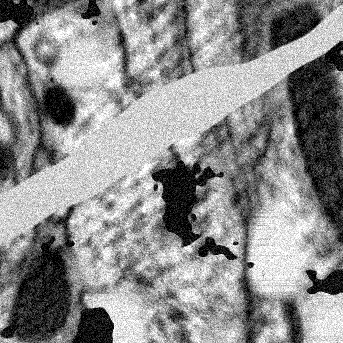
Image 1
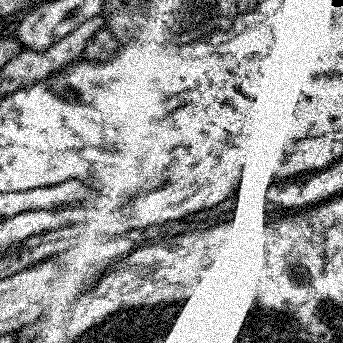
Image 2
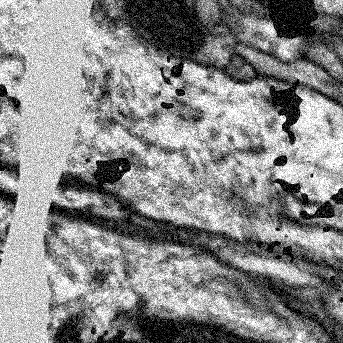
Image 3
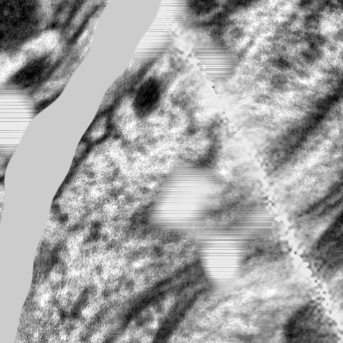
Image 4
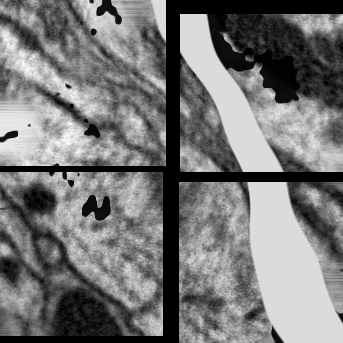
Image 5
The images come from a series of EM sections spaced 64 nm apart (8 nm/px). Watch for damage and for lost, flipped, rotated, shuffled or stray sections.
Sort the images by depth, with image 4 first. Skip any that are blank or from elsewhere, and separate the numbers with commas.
4, 1, 5, 2, 3

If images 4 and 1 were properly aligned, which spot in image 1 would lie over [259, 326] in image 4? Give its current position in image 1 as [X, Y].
[332, 256]

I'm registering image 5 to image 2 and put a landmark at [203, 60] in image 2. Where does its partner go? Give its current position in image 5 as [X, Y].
[132, 294]

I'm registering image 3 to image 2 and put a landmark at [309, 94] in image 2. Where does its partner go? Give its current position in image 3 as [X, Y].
[16, 74]

